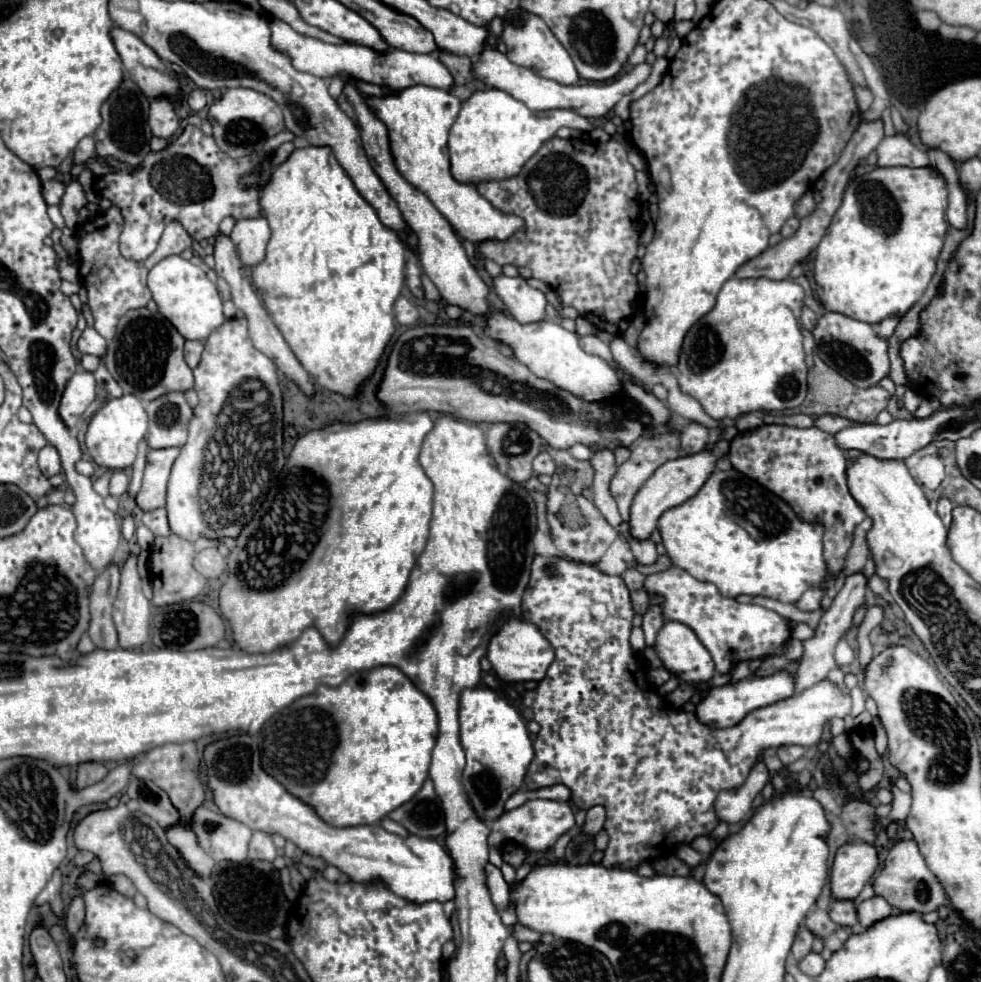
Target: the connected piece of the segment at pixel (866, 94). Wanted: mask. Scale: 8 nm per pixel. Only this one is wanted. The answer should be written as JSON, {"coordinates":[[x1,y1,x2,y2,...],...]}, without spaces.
{"coordinates":[[857,86,857,88,855,88,855,96,857,96,857,104,859,104,861,112,867,112,869,106,871,106,871,102,873,102,873,92,871,92,869,88]]}

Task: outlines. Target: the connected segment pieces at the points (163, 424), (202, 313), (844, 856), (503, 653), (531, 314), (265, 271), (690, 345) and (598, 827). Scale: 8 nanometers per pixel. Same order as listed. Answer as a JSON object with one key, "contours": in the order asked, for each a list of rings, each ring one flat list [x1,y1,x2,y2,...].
{"contours":[[[183,392,163,394,147,404,149,414,149,448,183,446,187,440,187,426,191,420,191,406]],[[167,256,155,264,147,276,147,284,159,312,181,332,181,336,185,336,185,340,207,340,209,334,225,322,223,298,219,296,217,286,199,266,181,256]],[[843,844,833,860,831,890,837,900,853,900,879,868,879,856,873,844]],[[509,618,501,626,501,630,489,640,487,658,501,680,507,682,543,680,549,664,555,660,555,650,533,622,527,622,523,618]],[[499,276,493,280,493,284,505,308,517,322,533,324,547,320,545,314,547,298,541,290,531,288,523,278,509,278,509,276]],[[297,148,273,170,273,180,261,192,261,208,271,226,271,240,265,260,253,268,253,284,285,342,315,384,353,398,373,376,395,334,393,304,401,288,407,286,405,242,379,222,375,210,359,196,329,148]],[[729,278,719,290,715,308,685,336,677,364,681,390,693,396,713,420,735,420,749,412,771,412,801,406,807,396,807,364,799,320,801,308,803,288,793,280,775,282,767,278]],[[597,806,597,808,587,810,587,820,585,820,583,828,581,828,581,834,597,836,603,830,603,822,605,822,605,808]]]}

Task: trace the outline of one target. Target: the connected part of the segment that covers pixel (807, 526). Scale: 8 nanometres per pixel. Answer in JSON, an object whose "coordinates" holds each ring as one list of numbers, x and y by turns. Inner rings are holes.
{"coordinates":[[737,470,713,472,705,482,705,486,697,492,697,496,665,512,657,528,661,532,671,562,683,568,685,572,689,572,693,578,715,584,719,592,727,598,737,598,741,594,747,594,747,596,767,596,793,604,801,598,805,590,821,588,823,590,821,610,825,612,845,582,845,574,829,572,827,562,823,558,823,548,821,548,823,524,799,520,799,516,785,500,781,500,779,496,775,496,755,480,749,480],[751,528,755,528,755,538,749,534]]}

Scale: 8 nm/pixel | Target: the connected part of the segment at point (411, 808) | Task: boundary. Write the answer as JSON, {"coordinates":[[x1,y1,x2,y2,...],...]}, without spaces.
{"coordinates":[[431,780,425,782,427,784,423,784,417,796,413,796,413,800,405,802,401,808,393,810,389,818,405,826,409,834,421,838,439,838,445,834,445,814]]}

